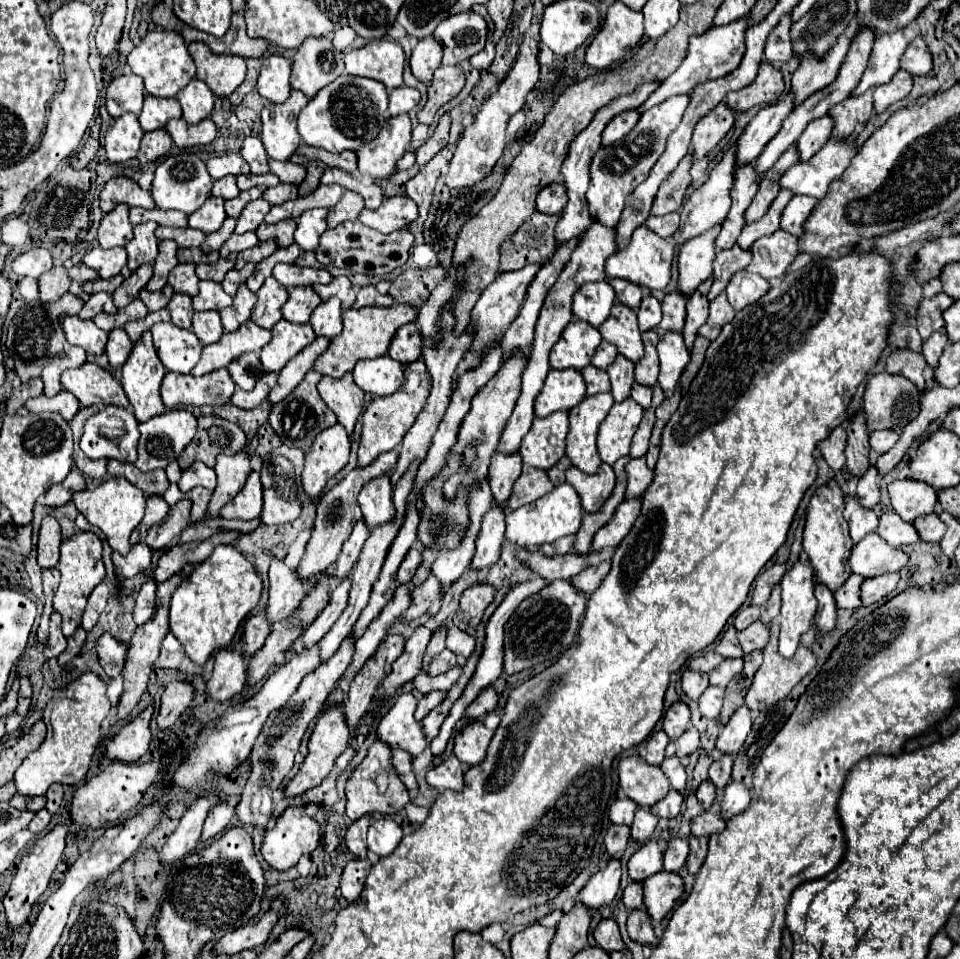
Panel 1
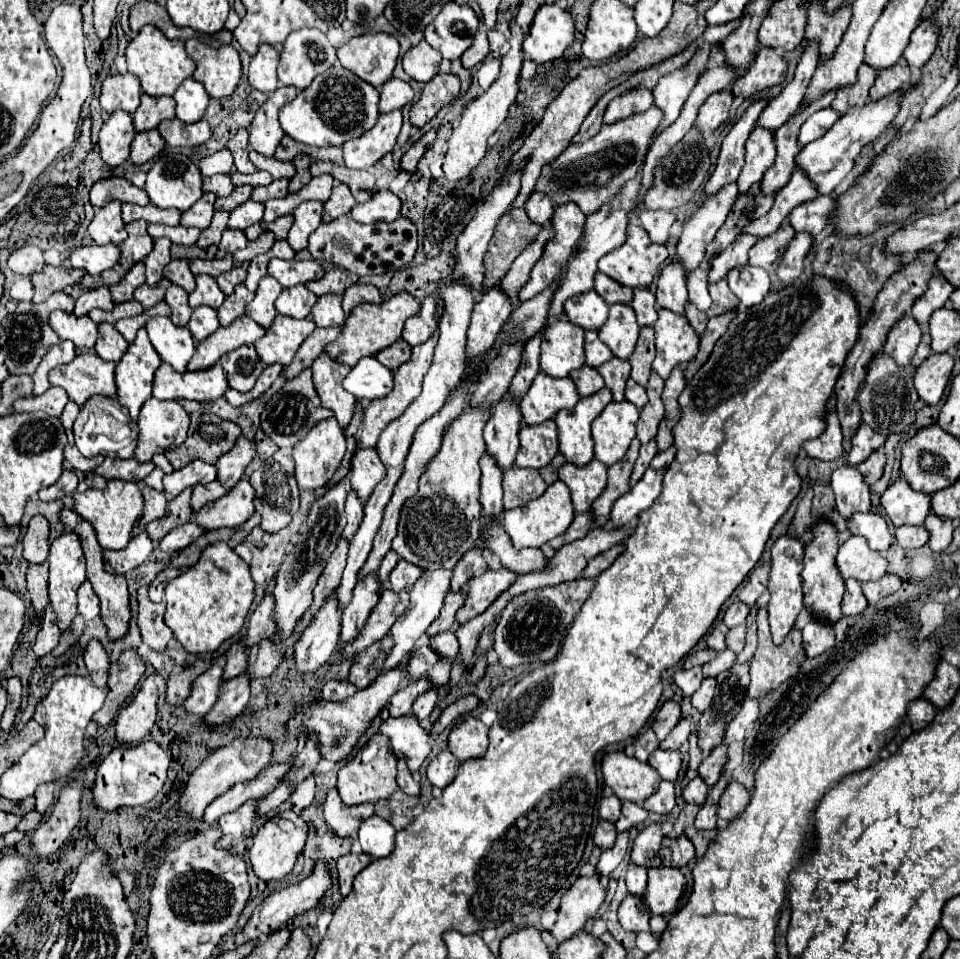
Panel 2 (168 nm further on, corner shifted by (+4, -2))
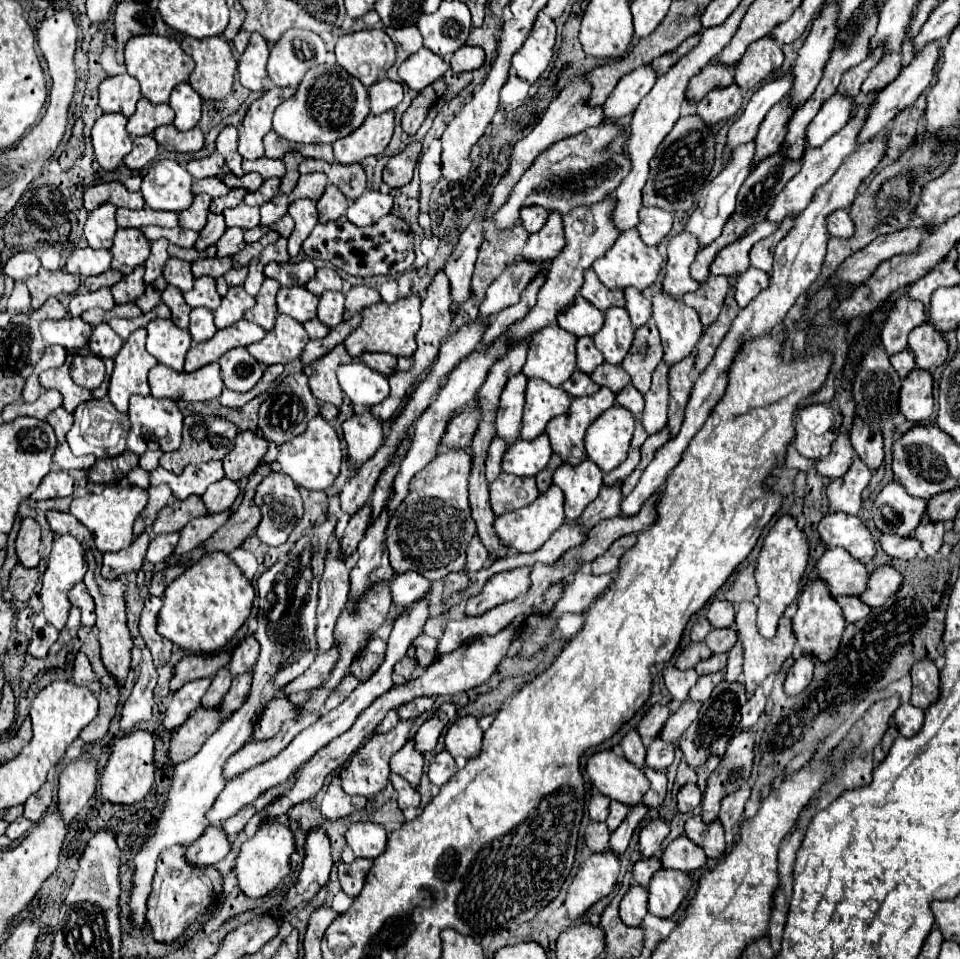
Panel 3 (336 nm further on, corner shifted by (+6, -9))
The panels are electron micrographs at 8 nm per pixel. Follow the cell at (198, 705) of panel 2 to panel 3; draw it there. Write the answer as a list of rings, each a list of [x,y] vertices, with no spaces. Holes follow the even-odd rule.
[[[203,678],[203,680],[191,680],[187,682],[183,688],[179,688],[177,692],[173,692],[171,702],[165,710],[165,718],[163,718],[163,728],[165,730],[175,730],[185,722],[185,716],[189,716],[191,710],[201,706],[201,698],[207,692],[211,680]]]

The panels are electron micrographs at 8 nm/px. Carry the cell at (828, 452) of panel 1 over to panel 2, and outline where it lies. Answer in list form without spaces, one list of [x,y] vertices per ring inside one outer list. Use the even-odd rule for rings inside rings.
[[[835,413],[827,415],[825,433],[813,441],[807,441],[803,449],[811,459],[821,459],[821,461],[835,461],[843,455],[843,435]]]

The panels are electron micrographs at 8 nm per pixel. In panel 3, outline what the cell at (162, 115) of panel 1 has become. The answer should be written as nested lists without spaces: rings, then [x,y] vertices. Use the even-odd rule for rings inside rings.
[[[141,98],[137,102],[135,114],[127,122],[127,132],[131,136],[147,136],[153,134],[153,130],[161,124],[173,122],[173,108],[169,104],[151,104],[147,98]]]

